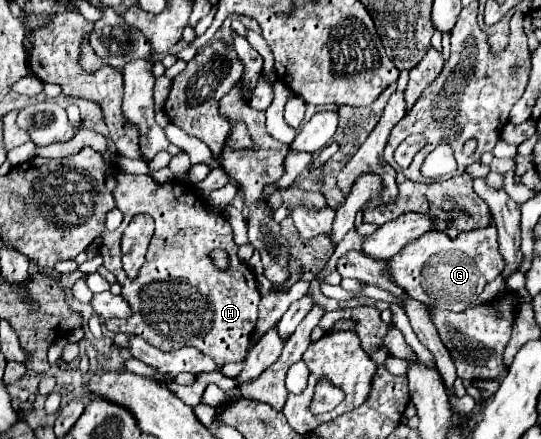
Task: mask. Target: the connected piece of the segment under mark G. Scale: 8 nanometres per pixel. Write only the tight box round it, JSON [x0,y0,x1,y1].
[386,226,504,312]

